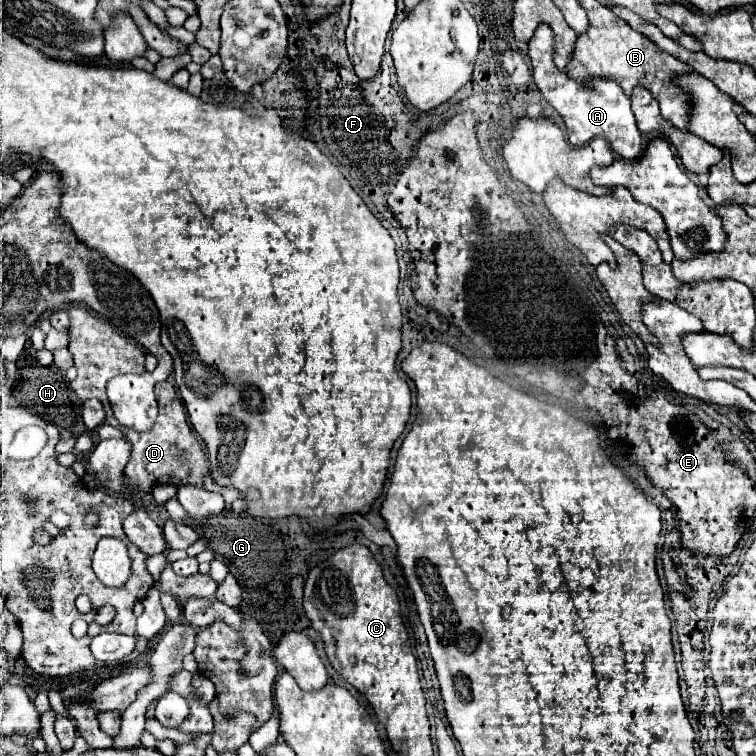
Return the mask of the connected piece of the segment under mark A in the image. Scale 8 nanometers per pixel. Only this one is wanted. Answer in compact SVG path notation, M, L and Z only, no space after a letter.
M539 25L529 41L529 59L533 65L533 79L543 97L563 117L569 133L569 141L577 147L601 137L627 161L635 161L643 155L643 135L637 129L635 115L631 111L631 99L619 89L615 81L591 81L589 85L577 85L567 73L561 73L553 63L553 31L549 25Z

